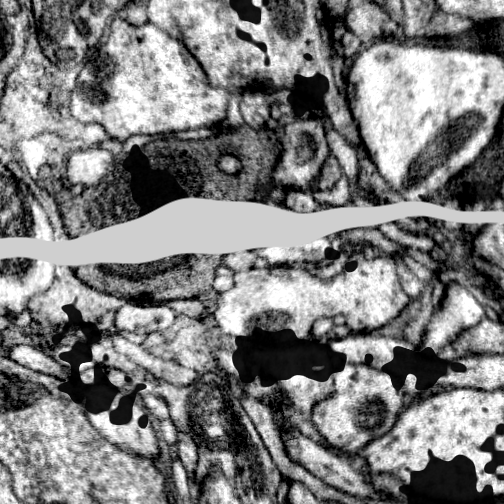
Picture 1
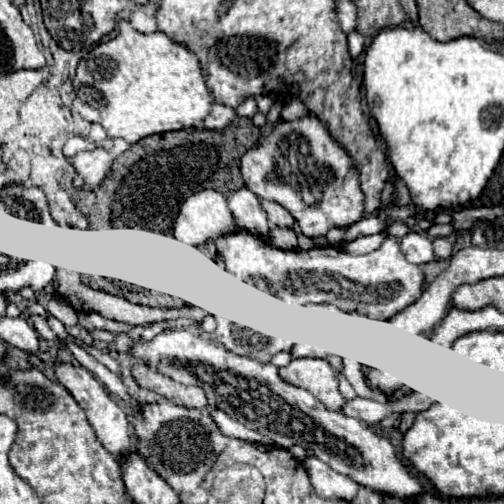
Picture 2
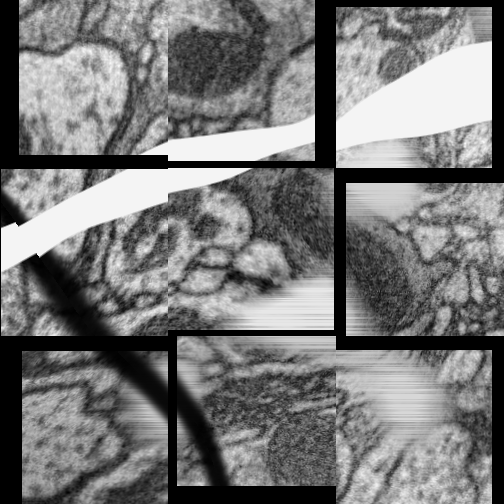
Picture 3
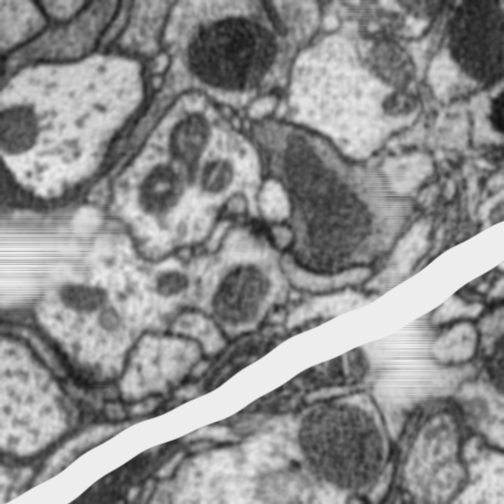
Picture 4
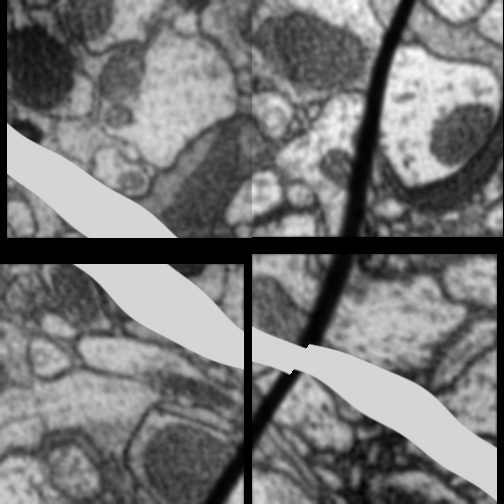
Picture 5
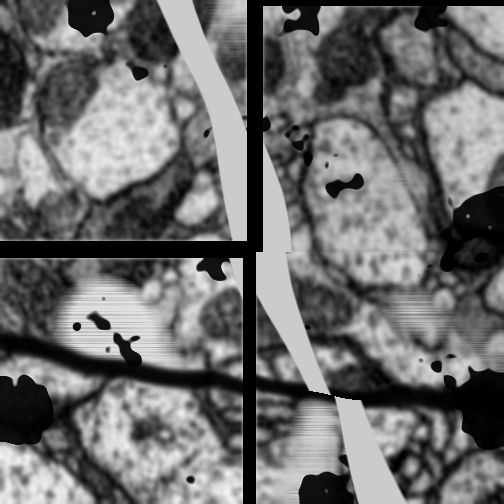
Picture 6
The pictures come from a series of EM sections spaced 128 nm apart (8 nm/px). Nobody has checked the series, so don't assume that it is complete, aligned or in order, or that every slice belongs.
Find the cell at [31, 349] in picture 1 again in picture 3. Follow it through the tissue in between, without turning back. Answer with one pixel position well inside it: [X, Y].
[376, 463]

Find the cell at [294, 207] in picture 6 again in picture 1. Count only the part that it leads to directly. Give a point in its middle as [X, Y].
[298, 201]

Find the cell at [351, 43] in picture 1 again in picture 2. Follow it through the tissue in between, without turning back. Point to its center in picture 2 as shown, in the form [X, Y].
[356, 43]

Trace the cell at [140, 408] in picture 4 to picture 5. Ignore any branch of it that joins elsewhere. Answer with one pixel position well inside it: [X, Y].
[298, 443]

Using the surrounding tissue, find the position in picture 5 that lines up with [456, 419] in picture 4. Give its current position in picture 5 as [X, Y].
[39, 428]

